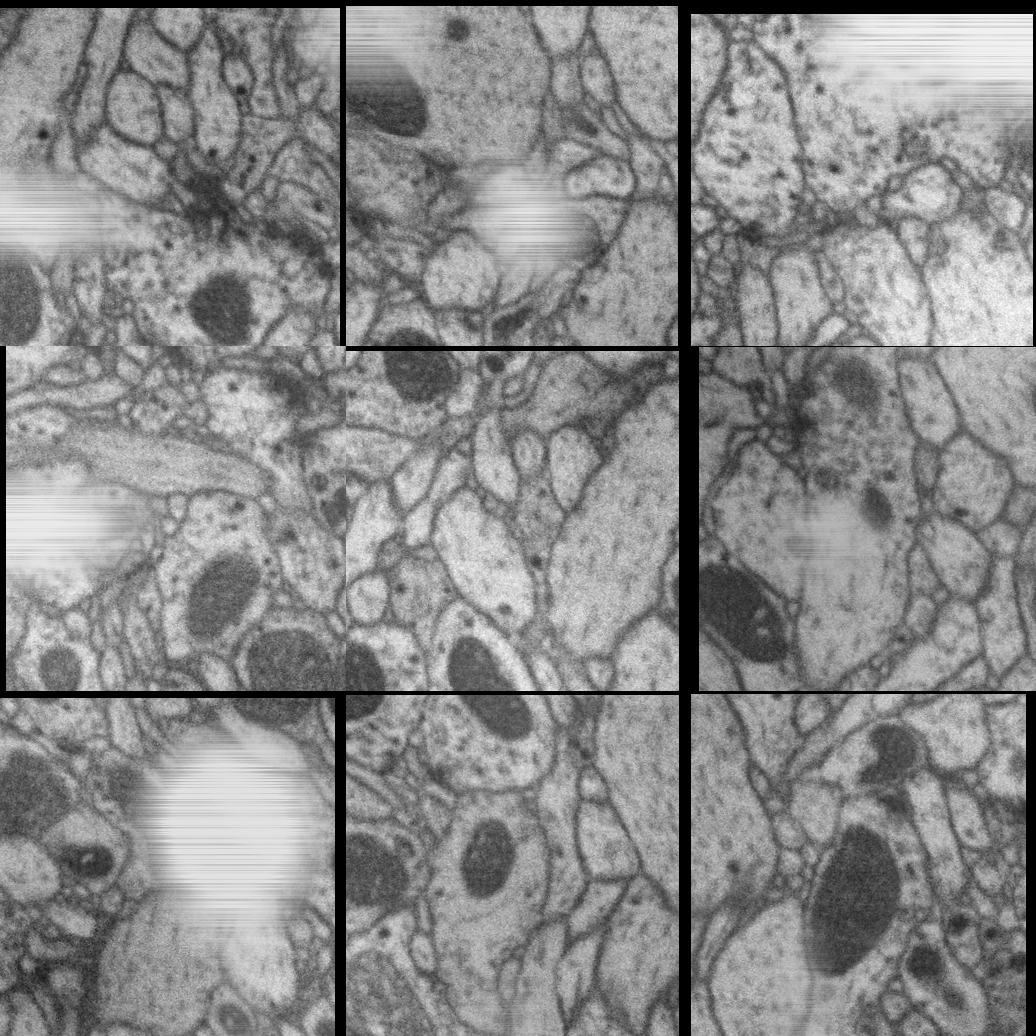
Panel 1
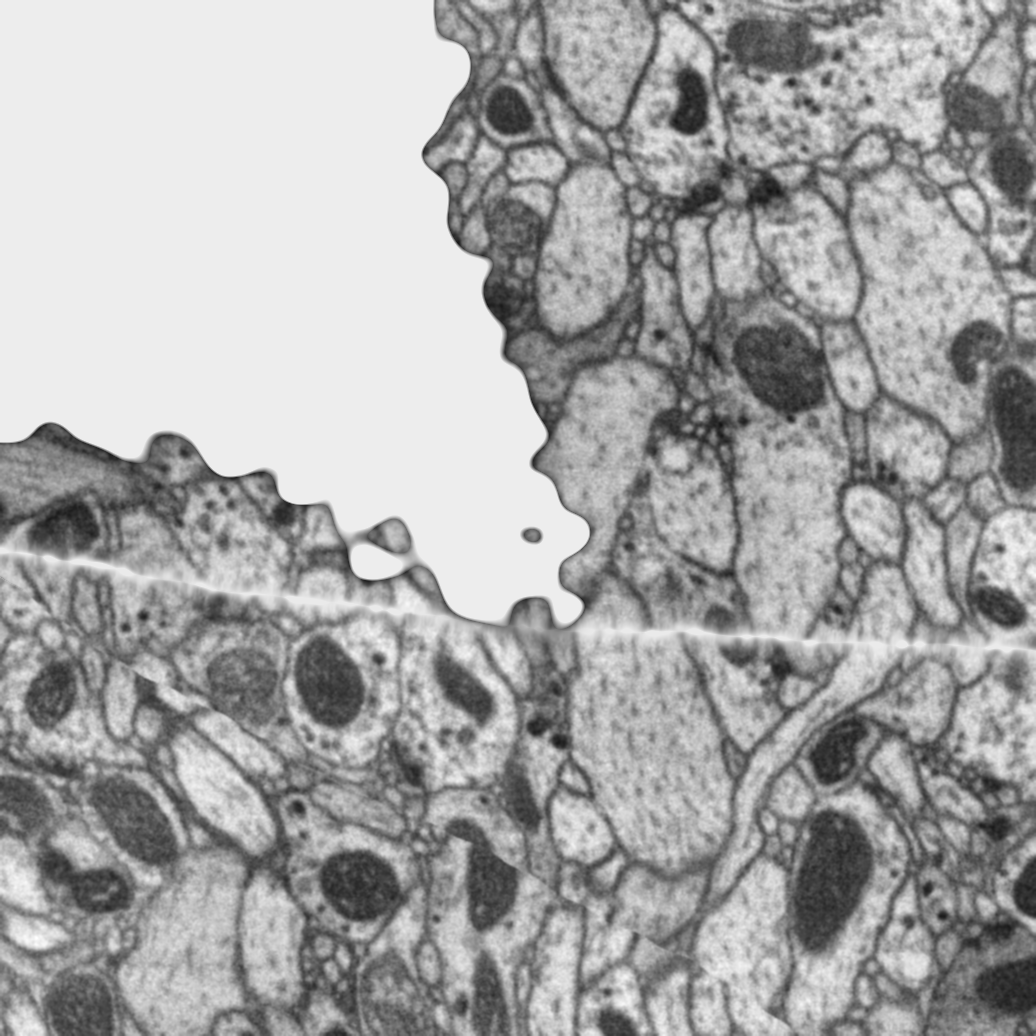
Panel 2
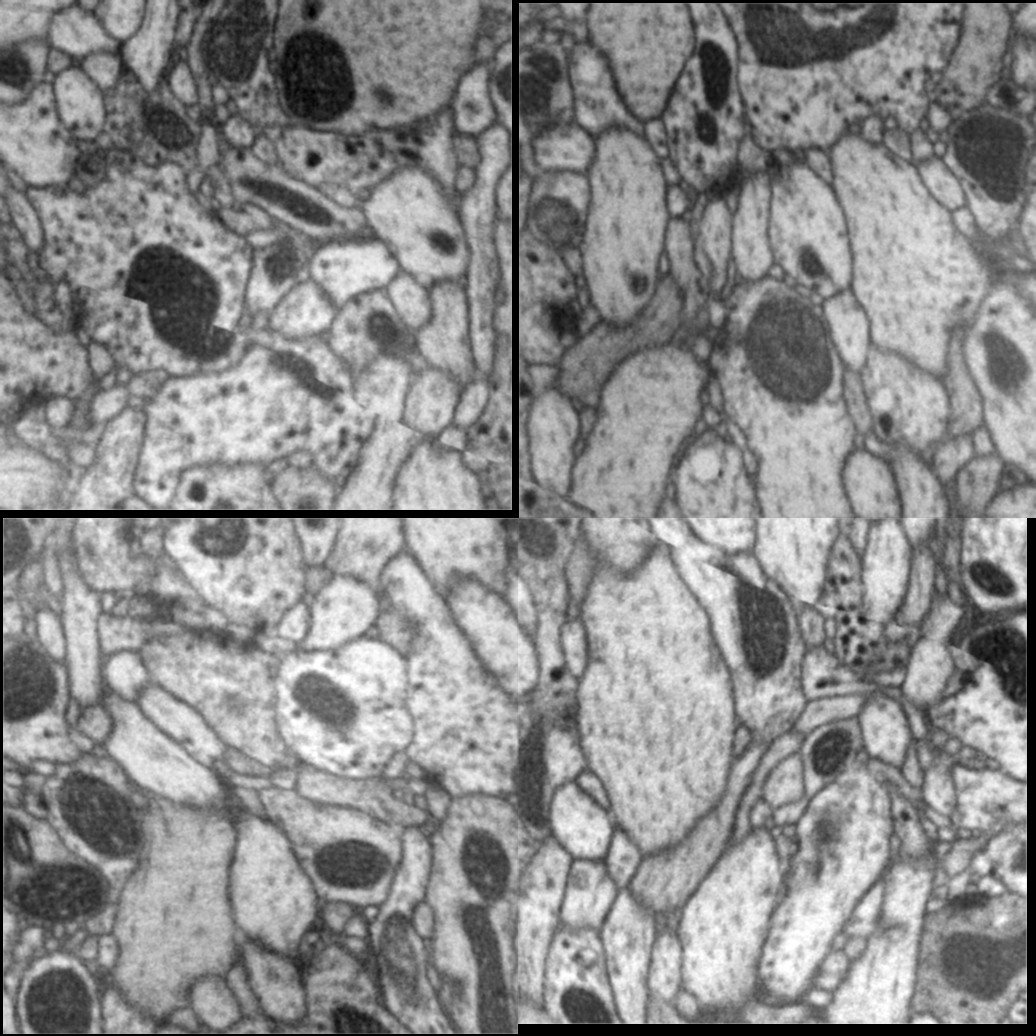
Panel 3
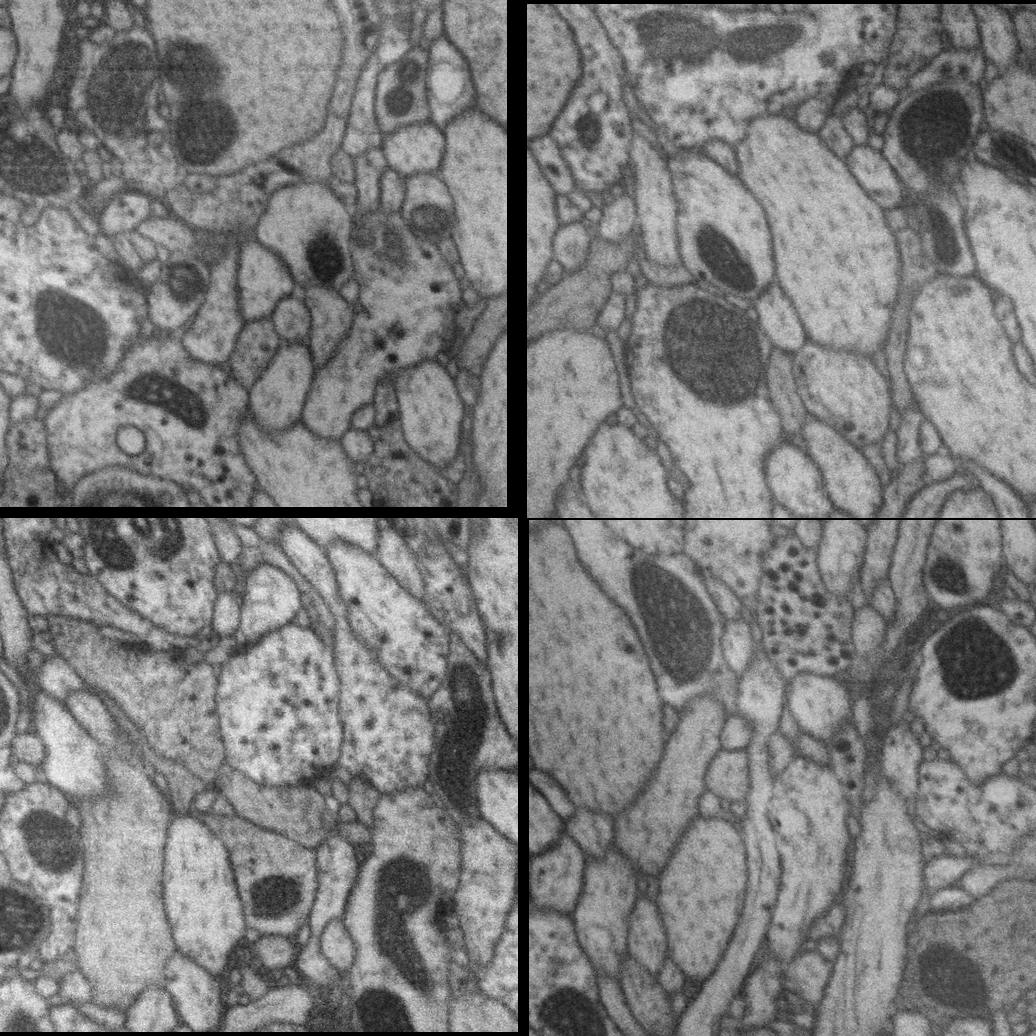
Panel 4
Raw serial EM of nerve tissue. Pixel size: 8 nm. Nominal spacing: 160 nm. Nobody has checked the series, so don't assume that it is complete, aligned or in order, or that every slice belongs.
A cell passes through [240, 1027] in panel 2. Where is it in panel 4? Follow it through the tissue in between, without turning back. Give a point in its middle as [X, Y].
[153, 1016]

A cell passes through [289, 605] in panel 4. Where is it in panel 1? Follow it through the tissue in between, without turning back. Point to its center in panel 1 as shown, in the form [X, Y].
[367, 599]

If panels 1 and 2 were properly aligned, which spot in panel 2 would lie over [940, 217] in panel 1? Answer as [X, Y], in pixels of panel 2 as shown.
[868, 189]

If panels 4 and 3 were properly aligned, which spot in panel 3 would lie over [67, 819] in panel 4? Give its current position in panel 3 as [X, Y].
[119, 791]

